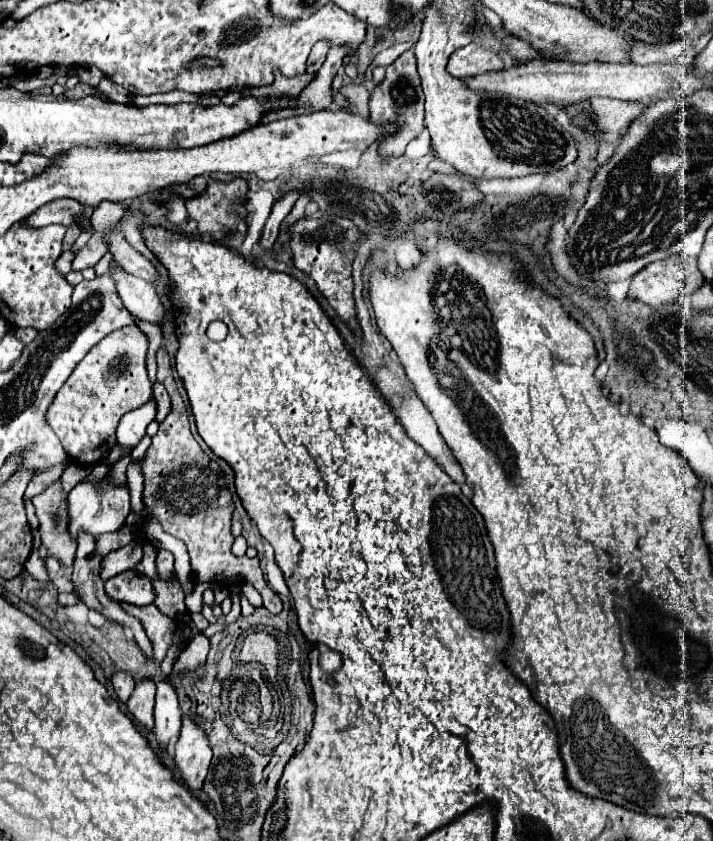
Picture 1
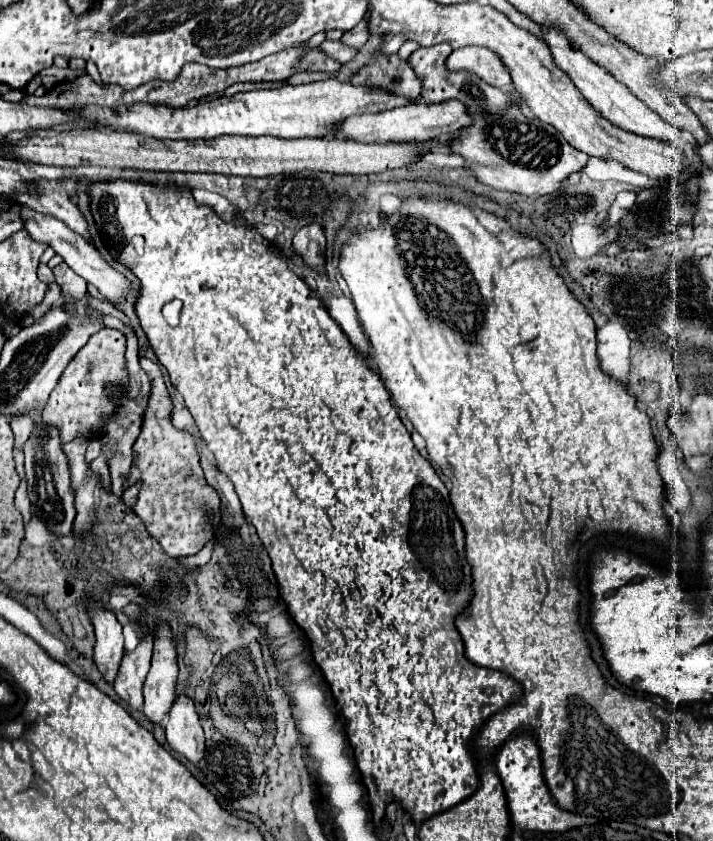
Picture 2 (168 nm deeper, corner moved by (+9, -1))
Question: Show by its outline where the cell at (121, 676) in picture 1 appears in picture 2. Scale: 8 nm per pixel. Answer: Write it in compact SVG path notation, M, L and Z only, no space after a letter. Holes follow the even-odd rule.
M91 602L91 620L95 626L95 664L101 672L101 676L113 684L115 682L115 672L119 670L119 664L123 660L123 634L121 634L121 624L117 622L115 614L109 610L103 610L101 604Z

